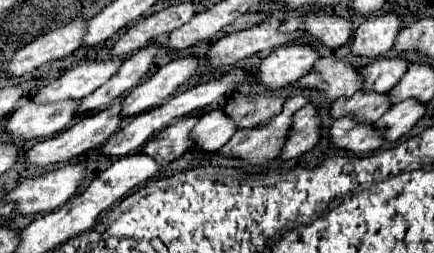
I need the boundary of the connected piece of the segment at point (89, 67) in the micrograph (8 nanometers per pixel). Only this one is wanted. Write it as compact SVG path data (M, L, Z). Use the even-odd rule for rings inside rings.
M110 58L106 62L86 62L68 72L64 72L58 80L40 86L36 96L32 98L36 104L50 104L60 100L78 100L100 88L108 78L120 68L122 60Z

